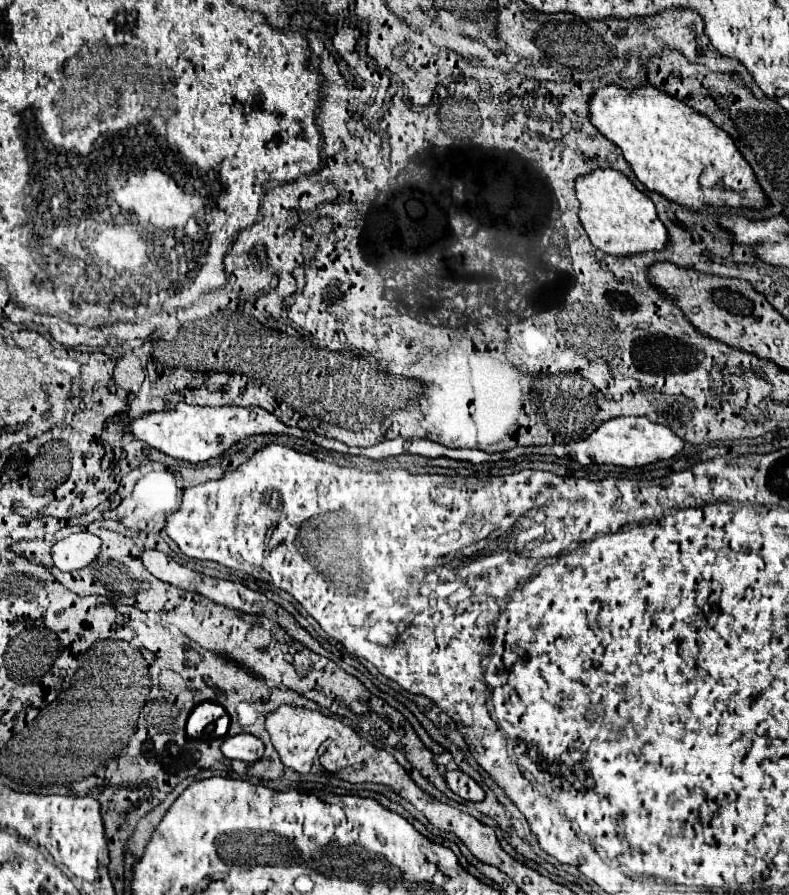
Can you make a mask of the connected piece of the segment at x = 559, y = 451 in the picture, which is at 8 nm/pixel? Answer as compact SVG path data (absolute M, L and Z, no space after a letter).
M616 417L608 423L602 423L598 431L594 431L588 439L570 443L570 445L550 445L550 447L536 447L536 453L548 453L556 457L570 455L580 465L592 465L592 463L612 463L622 467L644 467L660 459L670 459L678 455L684 449L684 439L680 439L672 429L652 423L646 417Z

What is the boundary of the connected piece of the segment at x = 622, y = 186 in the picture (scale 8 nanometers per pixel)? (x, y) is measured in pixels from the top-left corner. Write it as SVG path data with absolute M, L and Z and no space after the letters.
M596 169L576 181L580 221L596 249L614 257L632 257L668 247L668 229L656 215L654 203L620 171Z

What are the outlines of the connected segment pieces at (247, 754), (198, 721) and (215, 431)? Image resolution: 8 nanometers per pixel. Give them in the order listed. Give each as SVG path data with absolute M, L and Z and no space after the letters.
M248 733L226 737L222 743L222 753L228 759L240 759L246 763L256 763L264 755L264 743Z
M200 703L188 717L186 737L188 739L220 739L226 737L230 727L230 717L218 703Z
M178 403L176 409L142 415L134 419L128 429L134 433L136 439L144 441L146 445L188 463L202 463L220 457L224 449L252 435L290 433L290 427L286 427L274 413L268 413L262 407L194 407L188 403Z

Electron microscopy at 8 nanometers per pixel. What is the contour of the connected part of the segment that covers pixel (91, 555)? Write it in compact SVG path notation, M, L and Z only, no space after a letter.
M74 533L52 547L54 565L62 571L80 571L92 565L102 551L102 539L92 533Z

